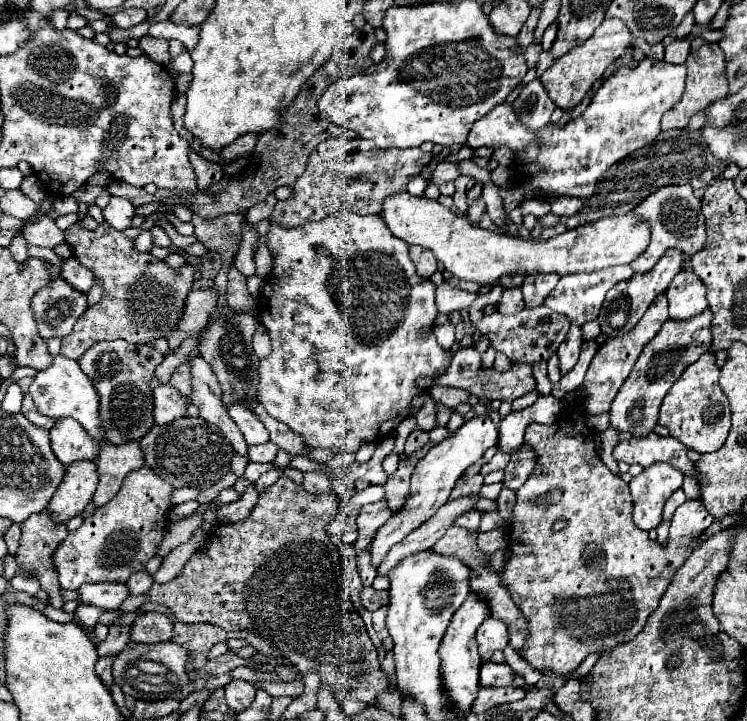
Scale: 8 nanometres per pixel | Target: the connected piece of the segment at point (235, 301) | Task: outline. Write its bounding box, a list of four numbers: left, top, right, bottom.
[228,265,256,311]

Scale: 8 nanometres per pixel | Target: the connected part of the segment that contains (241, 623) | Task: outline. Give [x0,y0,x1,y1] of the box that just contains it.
[120,475,390,705]

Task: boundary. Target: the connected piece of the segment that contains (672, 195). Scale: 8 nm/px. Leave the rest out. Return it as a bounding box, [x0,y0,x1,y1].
[630,185,706,273]

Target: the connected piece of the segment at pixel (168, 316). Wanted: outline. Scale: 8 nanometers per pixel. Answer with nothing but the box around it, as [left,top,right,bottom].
[62,221,194,359]

